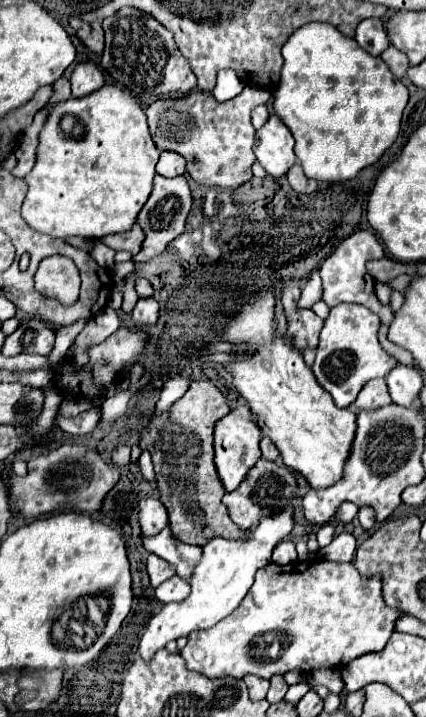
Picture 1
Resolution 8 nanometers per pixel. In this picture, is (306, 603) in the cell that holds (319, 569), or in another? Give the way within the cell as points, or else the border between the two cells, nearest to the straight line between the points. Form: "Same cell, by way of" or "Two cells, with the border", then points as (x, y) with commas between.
Same cell, by way of (319, 586)

